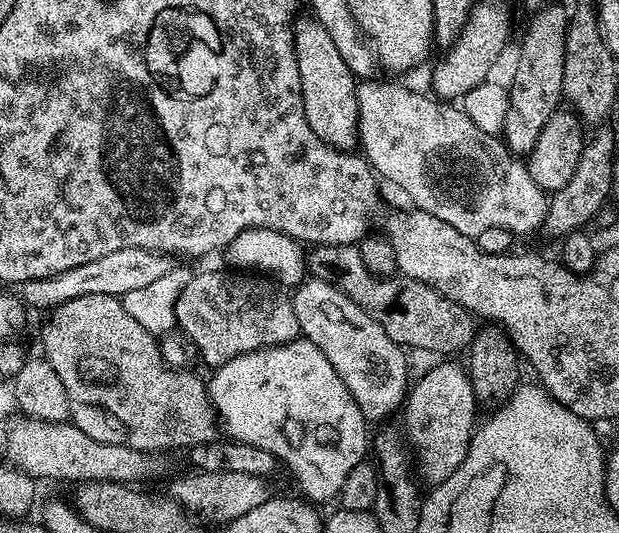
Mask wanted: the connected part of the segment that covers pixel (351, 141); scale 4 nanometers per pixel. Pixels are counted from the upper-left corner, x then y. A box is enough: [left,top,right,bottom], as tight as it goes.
[293,17,359,152]

